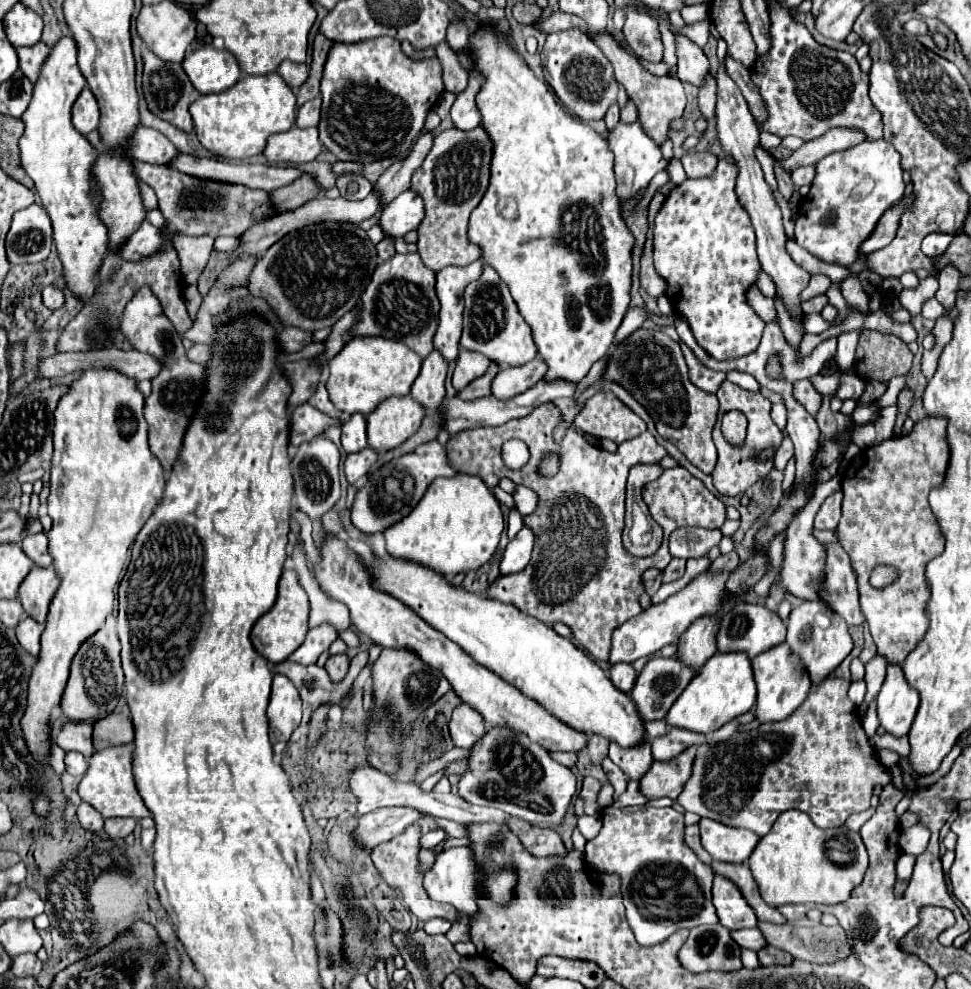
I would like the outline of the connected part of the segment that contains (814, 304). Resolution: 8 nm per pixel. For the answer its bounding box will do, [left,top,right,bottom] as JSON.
[803,295,827,315]

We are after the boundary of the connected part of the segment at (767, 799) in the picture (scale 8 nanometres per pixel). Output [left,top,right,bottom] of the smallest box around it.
[677,677,891,837]

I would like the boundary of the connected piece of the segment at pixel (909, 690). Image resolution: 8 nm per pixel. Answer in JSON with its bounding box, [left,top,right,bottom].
[877,665,919,735]

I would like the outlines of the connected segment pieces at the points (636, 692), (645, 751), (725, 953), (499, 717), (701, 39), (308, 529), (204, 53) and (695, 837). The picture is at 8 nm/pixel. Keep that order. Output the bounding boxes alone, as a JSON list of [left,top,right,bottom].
[[631,657,697,721],[609,741,653,781],[679,925,741,973],[313,537,589,751],[667,19,709,47],[295,511,320,564],[183,45,241,93],[685,825,713,865]]

